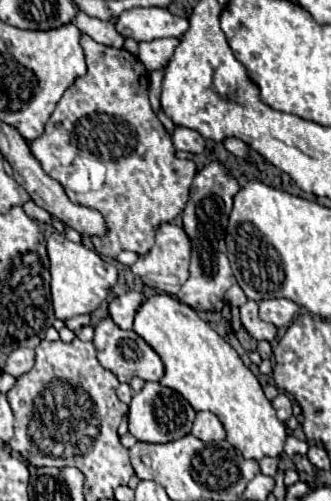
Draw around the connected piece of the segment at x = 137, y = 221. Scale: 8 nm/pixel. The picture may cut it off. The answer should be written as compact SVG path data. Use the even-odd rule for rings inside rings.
M86 34L80 36L80 44L88 70L64 92L42 136L30 142L30 152L40 162L42 170L64 186L70 200L102 212L110 232L102 238L92 236L98 254L106 258L116 258L122 250L146 254L154 244L156 228L164 222L172 222L186 206L196 166L192 160L178 160L174 156L176 150L170 134L148 102L148 70L144 64L130 52L98 44Z

